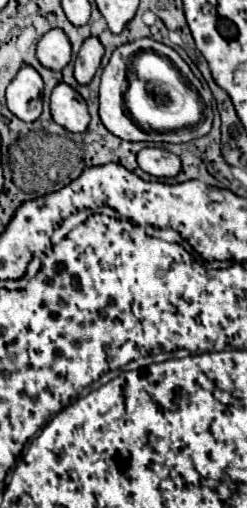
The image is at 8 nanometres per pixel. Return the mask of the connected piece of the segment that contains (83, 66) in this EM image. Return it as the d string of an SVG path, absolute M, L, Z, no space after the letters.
M90 36L78 56L76 56L76 66L74 66L74 78L78 84L90 84L90 80L94 78L96 70L100 68L100 60L104 56L104 48L100 44L100 40L96 36Z

